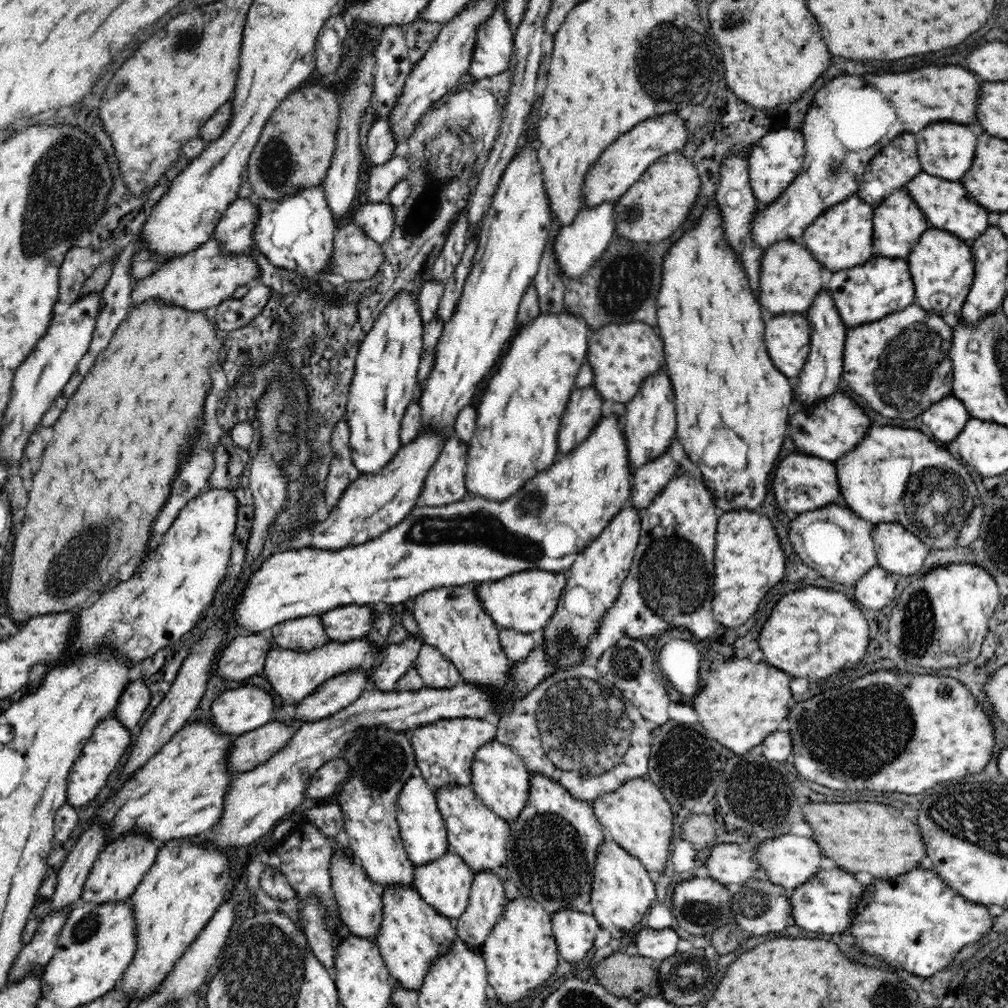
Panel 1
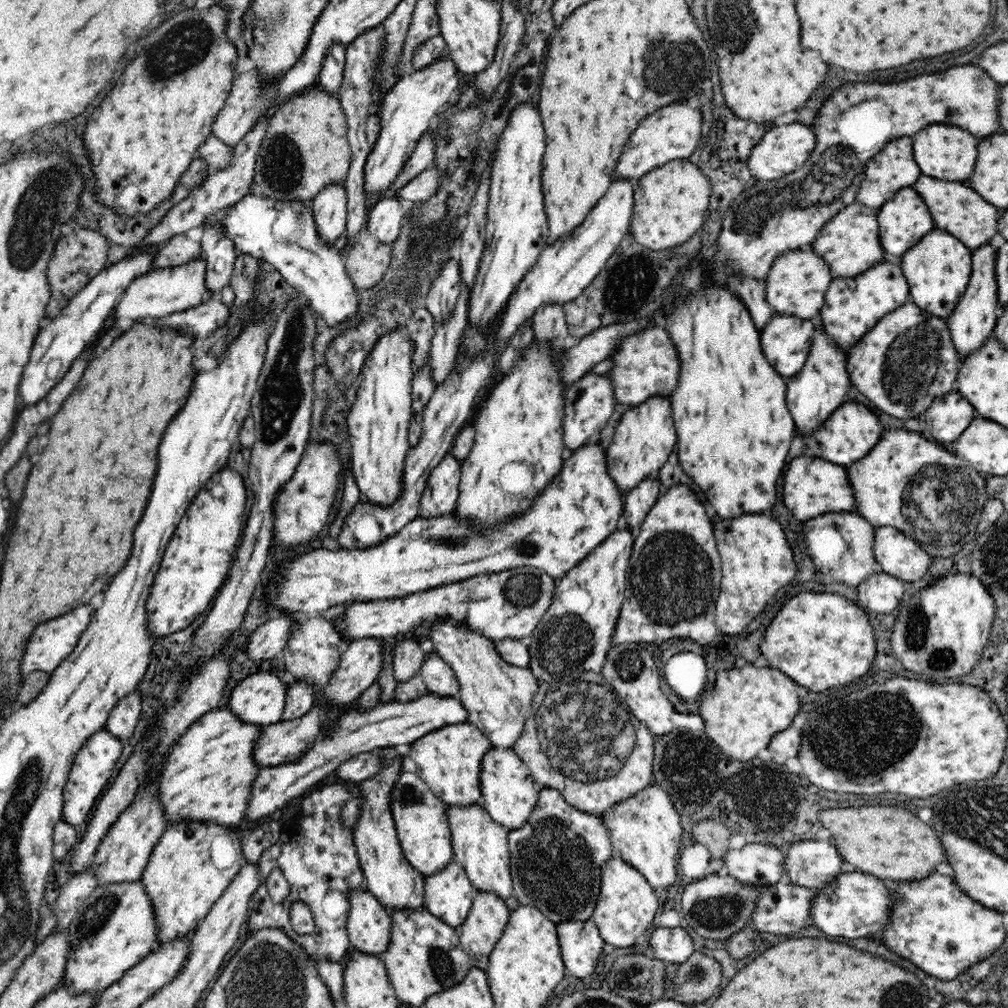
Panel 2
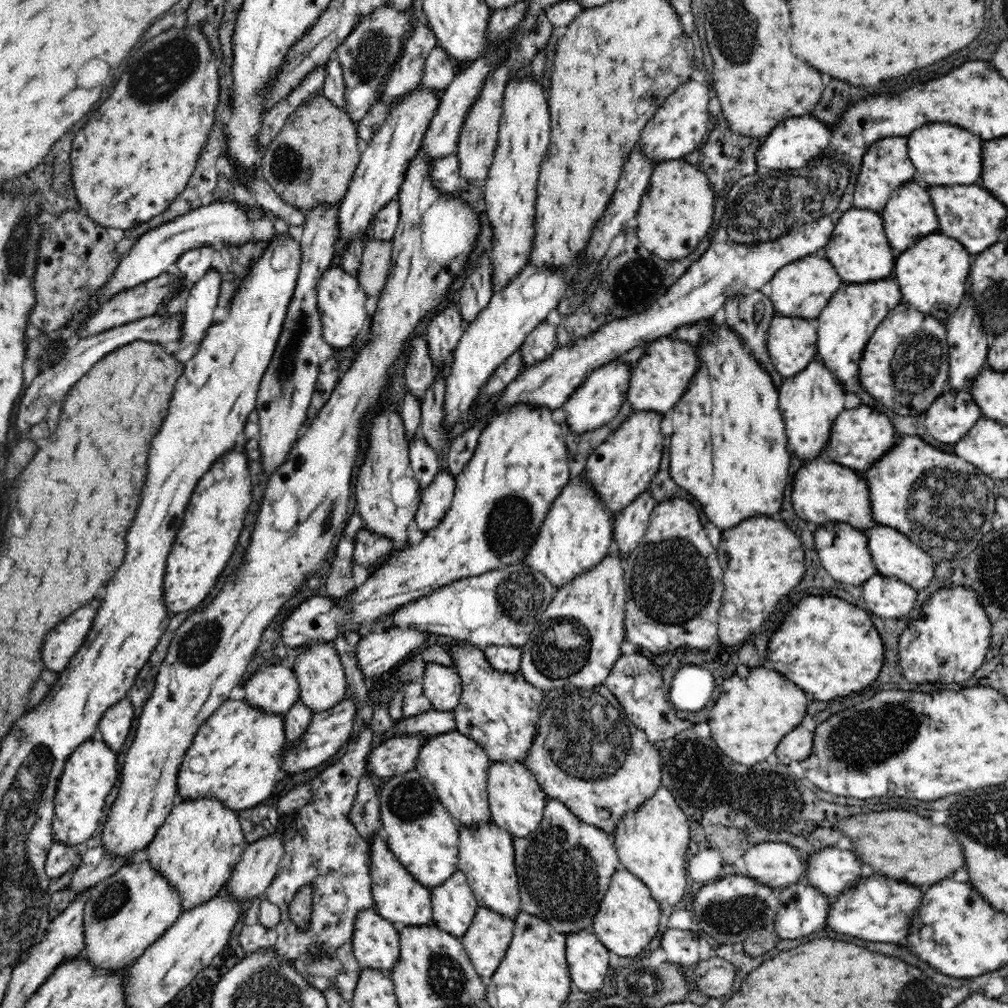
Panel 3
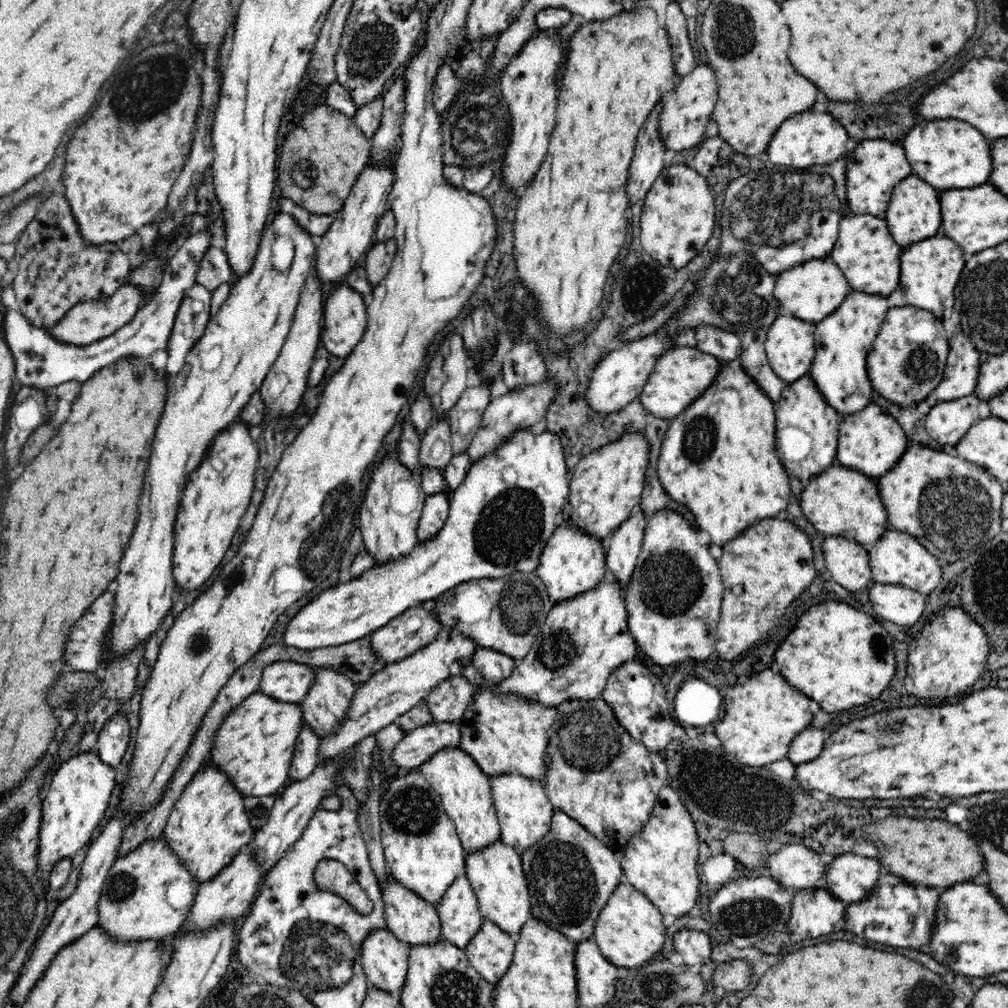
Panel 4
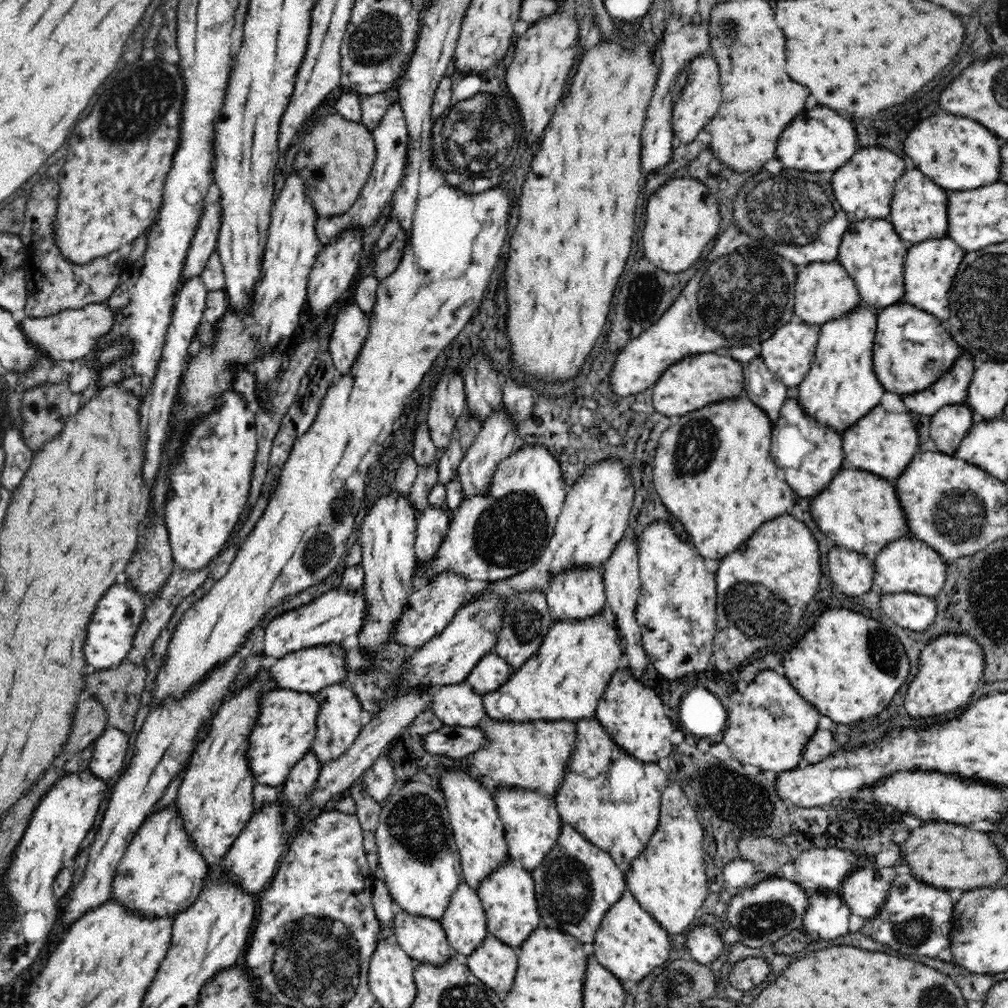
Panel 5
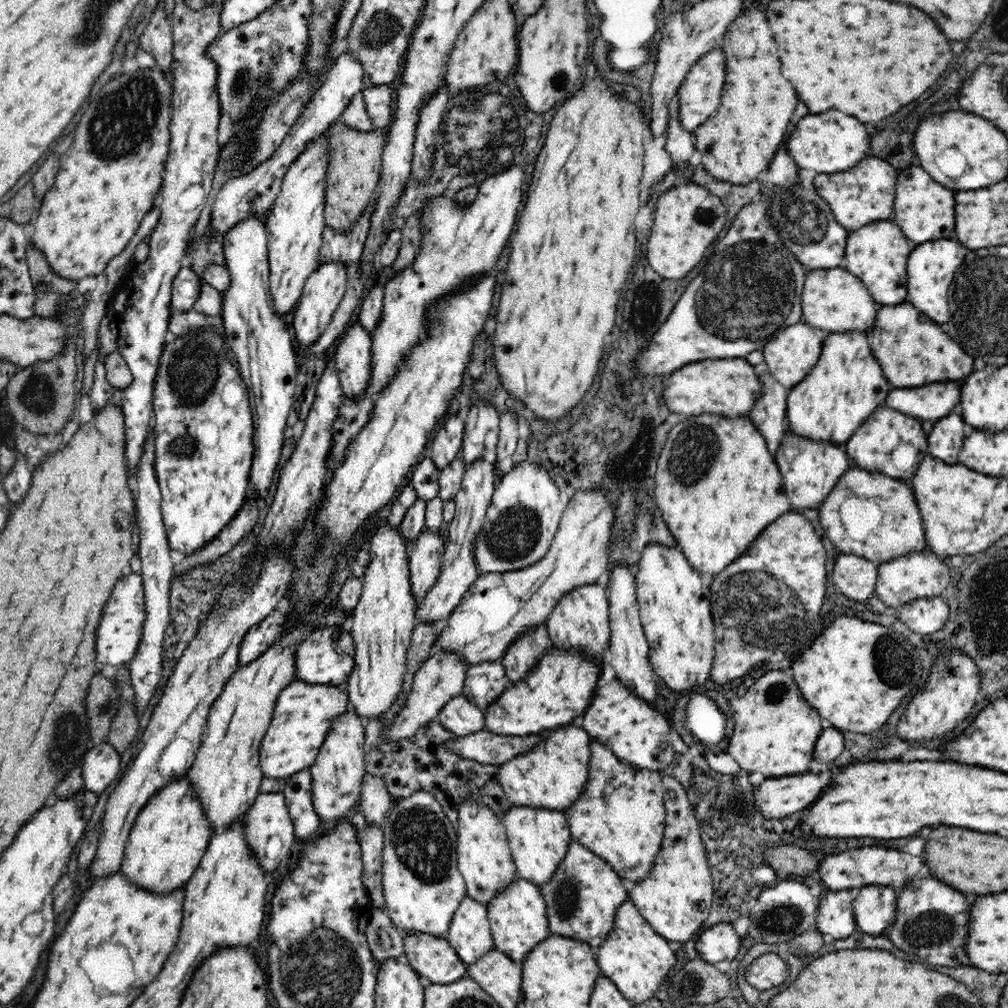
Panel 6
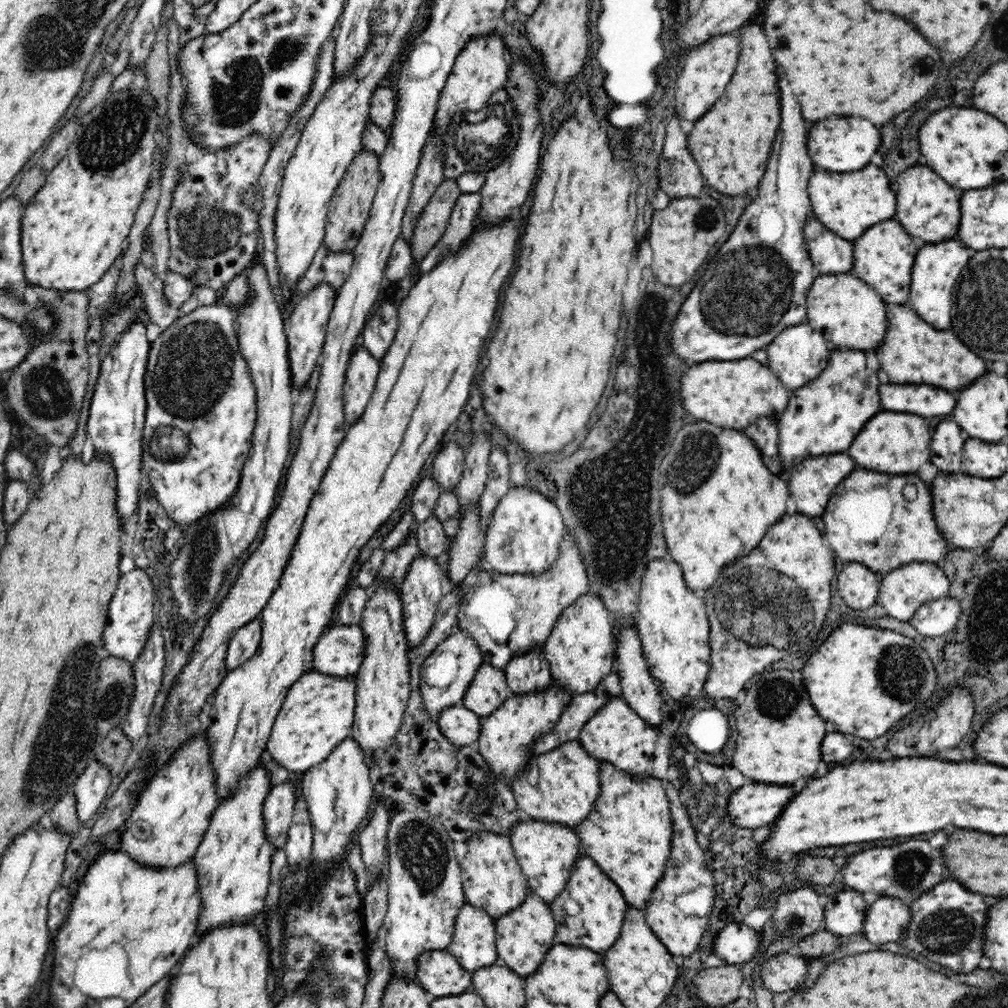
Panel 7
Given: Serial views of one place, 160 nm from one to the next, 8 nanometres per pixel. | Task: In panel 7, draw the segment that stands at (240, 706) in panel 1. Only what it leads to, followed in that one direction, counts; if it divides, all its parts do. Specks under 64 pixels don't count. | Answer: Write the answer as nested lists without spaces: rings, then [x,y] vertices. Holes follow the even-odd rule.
[[[334,624],[318,638],[312,654],[312,668],[329,676],[354,675],[366,654],[366,635],[360,625]]]

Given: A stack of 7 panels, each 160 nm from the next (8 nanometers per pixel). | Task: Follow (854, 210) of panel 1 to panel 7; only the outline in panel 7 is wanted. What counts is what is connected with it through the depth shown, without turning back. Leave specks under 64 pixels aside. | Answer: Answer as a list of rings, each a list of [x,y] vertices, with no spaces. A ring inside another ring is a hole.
[[[896,220],[880,222],[866,230],[854,246],[854,264],[852,274],[858,276],[866,284],[874,286],[874,290],[882,296],[886,304],[906,304],[910,292],[910,274],[914,266],[914,256],[918,254],[918,248],[914,246],[914,238],[906,234],[906,230]]]

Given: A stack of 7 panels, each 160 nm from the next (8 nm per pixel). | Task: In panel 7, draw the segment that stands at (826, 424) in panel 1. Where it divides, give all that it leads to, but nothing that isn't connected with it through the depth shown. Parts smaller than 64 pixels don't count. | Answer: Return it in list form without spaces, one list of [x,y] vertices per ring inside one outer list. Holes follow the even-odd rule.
[[[888,410],[874,414],[870,422],[866,422],[866,426],[856,435],[846,453],[850,455],[856,467],[893,475],[916,473],[930,458],[930,438],[932,428],[926,418]]]

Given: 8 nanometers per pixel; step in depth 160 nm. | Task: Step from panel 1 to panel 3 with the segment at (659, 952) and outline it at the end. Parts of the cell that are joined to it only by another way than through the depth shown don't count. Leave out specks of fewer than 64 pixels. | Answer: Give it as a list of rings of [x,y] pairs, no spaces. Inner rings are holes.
[[[668,928],[661,936],[661,947],[667,953],[667,960],[684,967],[700,962],[699,937],[695,930]]]

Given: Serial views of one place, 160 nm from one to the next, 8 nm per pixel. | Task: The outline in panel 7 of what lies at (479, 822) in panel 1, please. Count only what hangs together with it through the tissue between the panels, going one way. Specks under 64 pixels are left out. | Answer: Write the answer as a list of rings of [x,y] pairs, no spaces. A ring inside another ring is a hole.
[[[528,892],[526,900],[516,910],[494,919],[494,926],[499,962],[522,978],[538,970],[550,946],[556,943],[556,923],[550,906],[531,892]]]

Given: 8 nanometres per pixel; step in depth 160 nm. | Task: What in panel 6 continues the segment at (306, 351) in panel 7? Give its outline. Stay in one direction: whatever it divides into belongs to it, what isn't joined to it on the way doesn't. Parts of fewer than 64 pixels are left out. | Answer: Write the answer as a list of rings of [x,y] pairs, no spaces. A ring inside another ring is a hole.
[[[341,262],[319,264],[318,268],[307,278],[302,296],[295,306],[294,317],[291,322],[292,326],[294,326],[296,340],[302,345],[302,348],[313,346],[330,324],[334,310],[338,308],[338,304],[344,298],[348,286],[347,280],[347,267]]]

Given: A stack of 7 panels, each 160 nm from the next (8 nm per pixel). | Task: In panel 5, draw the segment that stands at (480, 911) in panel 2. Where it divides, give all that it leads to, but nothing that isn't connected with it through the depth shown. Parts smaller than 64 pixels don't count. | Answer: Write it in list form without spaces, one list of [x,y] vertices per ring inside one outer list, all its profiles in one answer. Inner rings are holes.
[[[489,934],[467,957],[467,965],[478,980],[503,996],[514,984],[517,950]]]

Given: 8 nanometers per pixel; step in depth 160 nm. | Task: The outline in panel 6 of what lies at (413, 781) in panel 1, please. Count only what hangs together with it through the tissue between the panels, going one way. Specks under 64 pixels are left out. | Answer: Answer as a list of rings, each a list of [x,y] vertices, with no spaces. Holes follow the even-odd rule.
[[[418,790],[393,805],[381,825],[384,833],[382,878],[388,918],[402,933],[422,932],[447,938],[452,916],[462,898],[467,897],[465,880],[457,865],[457,830],[441,804],[427,791]]]

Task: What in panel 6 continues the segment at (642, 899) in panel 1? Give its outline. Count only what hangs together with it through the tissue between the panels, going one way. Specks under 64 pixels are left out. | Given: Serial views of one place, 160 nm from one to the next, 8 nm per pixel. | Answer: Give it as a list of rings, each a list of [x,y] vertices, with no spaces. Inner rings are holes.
[[[631,900],[618,906],[612,932],[598,948],[596,962],[601,974],[614,982],[624,998],[634,1005],[650,1000],[669,976],[674,974],[676,956],[669,942],[650,926]]]

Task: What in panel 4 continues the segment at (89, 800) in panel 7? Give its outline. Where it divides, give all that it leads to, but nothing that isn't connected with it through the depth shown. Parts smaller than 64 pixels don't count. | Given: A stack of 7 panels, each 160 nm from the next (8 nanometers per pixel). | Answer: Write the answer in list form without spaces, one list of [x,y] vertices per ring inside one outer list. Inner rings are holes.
[[[116,712],[104,723],[98,735],[96,751],[101,761],[115,769],[124,758],[129,740],[128,719]]]

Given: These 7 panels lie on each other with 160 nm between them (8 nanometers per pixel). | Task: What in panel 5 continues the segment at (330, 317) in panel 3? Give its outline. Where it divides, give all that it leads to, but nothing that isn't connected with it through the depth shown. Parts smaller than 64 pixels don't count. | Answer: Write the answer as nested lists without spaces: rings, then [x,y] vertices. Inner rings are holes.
[[[351,299],[343,301],[324,345],[331,352],[334,366],[340,374],[348,374],[350,366],[356,362],[368,336],[369,322],[369,315],[362,312],[355,302]]]

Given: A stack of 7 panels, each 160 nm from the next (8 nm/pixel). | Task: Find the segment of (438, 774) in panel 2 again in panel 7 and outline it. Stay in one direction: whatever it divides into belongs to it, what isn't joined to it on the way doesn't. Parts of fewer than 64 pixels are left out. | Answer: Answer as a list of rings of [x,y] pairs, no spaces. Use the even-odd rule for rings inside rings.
[[[485,831],[468,838],[466,844],[467,853],[460,865],[466,902],[485,910],[493,919],[516,910],[526,900],[529,888],[509,837]]]

